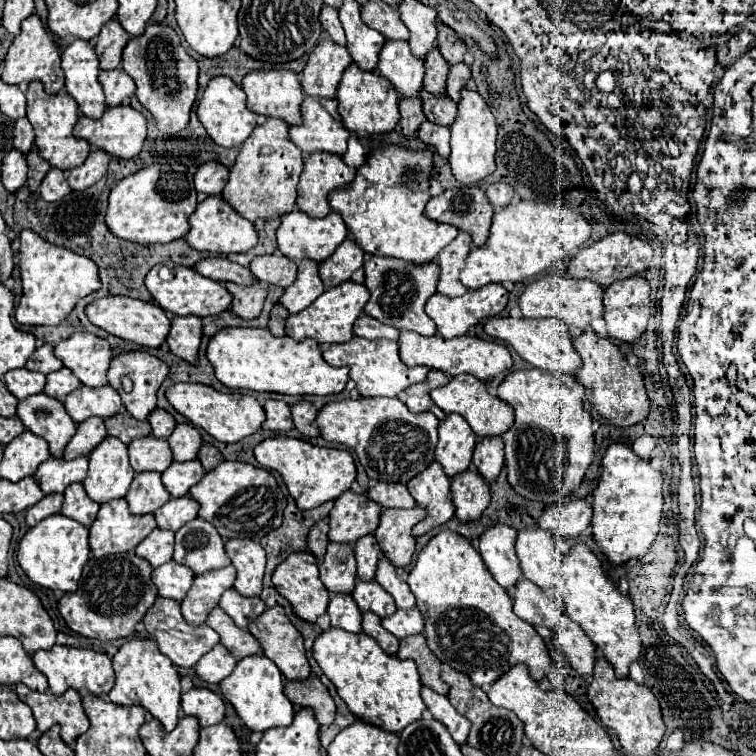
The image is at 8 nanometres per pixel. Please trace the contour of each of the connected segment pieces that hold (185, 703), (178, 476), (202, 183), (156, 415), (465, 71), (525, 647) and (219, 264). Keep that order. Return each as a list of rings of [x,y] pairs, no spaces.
[[[191,689],[181,697],[181,707],[185,715],[197,717],[199,727],[217,725],[225,717],[223,699],[209,689]]]
[[[189,461],[189,463],[171,463],[165,473],[161,473],[161,481],[165,489],[171,493],[171,497],[183,497],[189,493],[189,489],[201,481],[205,475],[201,463]]]
[[[205,163],[195,173],[195,189],[205,195],[219,195],[229,179],[229,169],[221,167],[221,163]]]
[[[155,409],[149,415],[149,423],[151,423],[151,435],[159,439],[167,439],[175,429],[175,419],[163,409]]]
[[[459,63],[457,67],[449,69],[449,79],[447,79],[447,95],[451,101],[459,103],[461,101],[461,91],[467,87],[471,79],[471,69],[465,63]]]
[[[449,529],[437,533],[419,553],[407,583],[425,619],[429,649],[447,667],[469,675],[473,685],[489,689],[517,663],[527,665],[535,681],[549,675],[551,655],[543,639],[513,613],[513,599],[489,575],[481,555],[465,537]]]
[[[207,257],[207,259],[201,259],[195,267],[203,277],[209,277],[213,281],[219,281],[219,283],[227,283],[227,281],[233,281],[237,285],[243,285],[243,287],[249,287],[255,283],[255,277],[249,269],[237,265],[237,263],[231,263],[229,259],[225,257]]]

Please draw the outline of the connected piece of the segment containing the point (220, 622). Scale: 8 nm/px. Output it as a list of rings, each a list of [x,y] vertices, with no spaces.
[[[215,607],[215,609],[211,611],[211,615],[207,617],[205,623],[219,633],[221,643],[229,649],[229,653],[231,653],[235,659],[245,659],[245,657],[257,655],[257,653],[261,651],[259,641],[257,641],[249,631],[239,629],[239,627],[229,619],[229,615],[225,615],[225,611],[221,611],[219,607]]]

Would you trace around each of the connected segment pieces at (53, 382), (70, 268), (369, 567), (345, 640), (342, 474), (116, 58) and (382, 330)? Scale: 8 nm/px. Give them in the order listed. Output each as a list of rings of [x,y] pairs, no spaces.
[[[63,367],[61,371],[47,375],[47,385],[45,385],[45,393],[57,401],[65,401],[65,397],[75,391],[81,383],[77,383],[77,377],[71,375],[71,371],[67,367]]]
[[[21,231],[19,241],[19,273],[23,283],[23,295],[15,309],[19,325],[59,325],[83,297],[99,291],[97,265],[89,257],[53,247],[31,231]]]
[[[367,535],[365,539],[359,539],[353,545],[355,551],[355,559],[357,559],[357,579],[361,581],[369,581],[375,577],[375,569],[377,569],[377,561],[379,561],[379,547],[373,535]]]
[[[329,629],[315,639],[313,657],[335,685],[337,695],[345,701],[349,711],[383,731],[399,733],[407,725],[419,721],[425,713],[421,699],[421,681],[417,665],[413,661],[401,661],[399,657],[385,655],[377,641],[369,635],[349,635],[349,631]]]
[[[291,437],[265,439],[255,447],[255,459],[263,467],[275,469],[283,477],[289,495],[295,499],[297,507],[303,511],[315,509],[327,501],[335,501],[339,495],[349,491],[351,483],[357,477],[355,461],[345,449],[315,447],[311,443],[291,439]]]
[[[111,19],[99,33],[95,41],[95,53],[99,57],[101,69],[117,69],[121,67],[121,53],[131,37],[125,35],[125,29],[117,23],[117,19]]]
[[[359,315],[357,323],[353,325],[353,333],[357,337],[363,337],[363,339],[389,339],[389,341],[397,341],[399,339],[399,333],[395,327],[389,327],[389,325],[383,325],[381,321],[369,317],[369,315]]]

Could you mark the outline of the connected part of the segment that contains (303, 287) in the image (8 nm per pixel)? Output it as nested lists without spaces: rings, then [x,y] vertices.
[[[309,259],[299,261],[299,275],[291,287],[285,289],[279,303],[291,313],[299,313],[309,307],[323,291],[323,283],[319,279],[319,263],[307,263]]]

